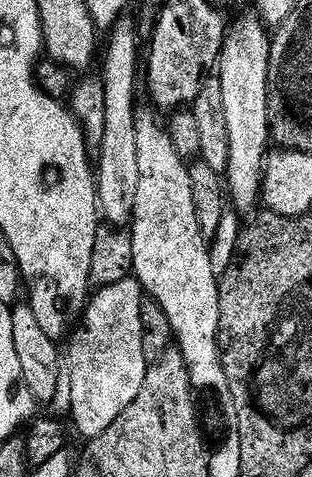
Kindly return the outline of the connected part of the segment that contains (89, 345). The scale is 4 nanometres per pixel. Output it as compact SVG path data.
M128 278L119 281L117 284L110 284L107 288L100 288L90 297L87 311L83 313L81 323L74 329L73 337L75 336L75 341L71 344L71 416L75 419L76 430L83 434L87 434L91 430L97 434L105 432L107 427L123 413L125 406L129 406L133 402L133 398L137 398L137 394L145 382L149 371L149 363L147 364L147 348L143 345L143 296L145 300L144 289L138 279L135 278Z

